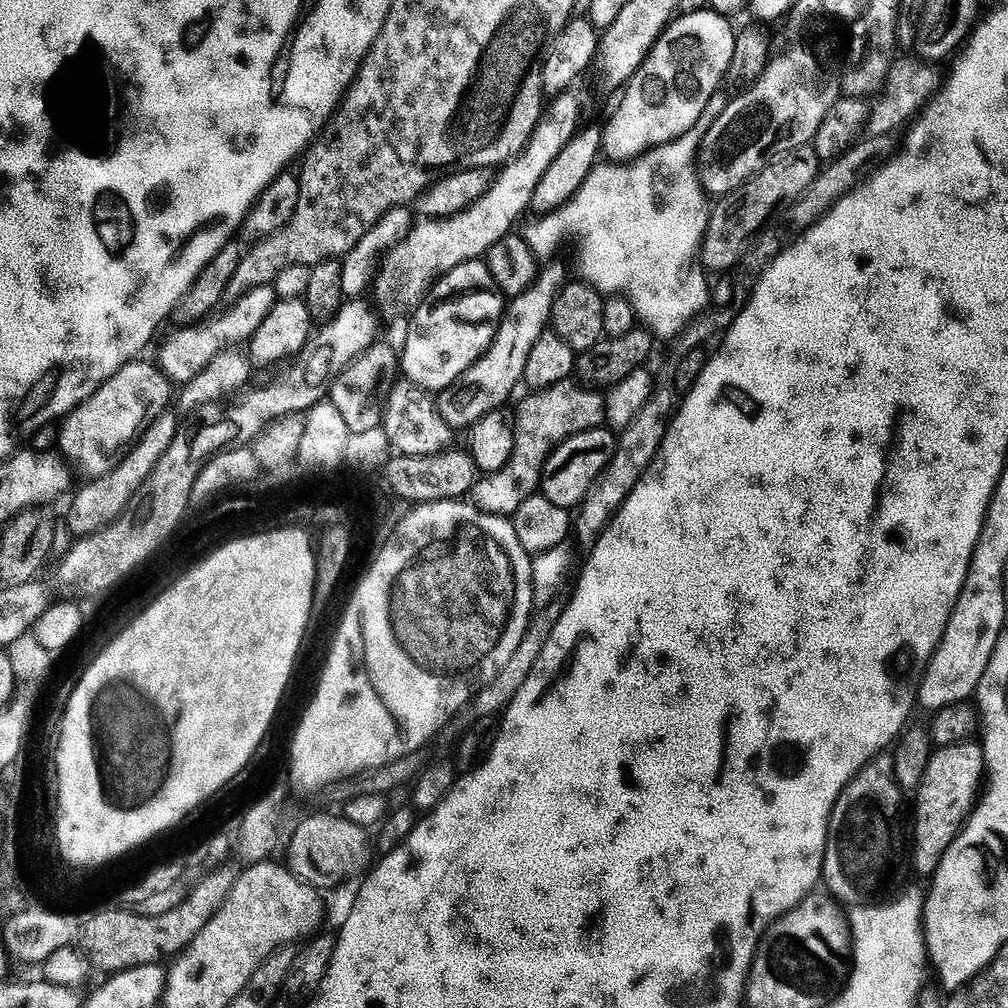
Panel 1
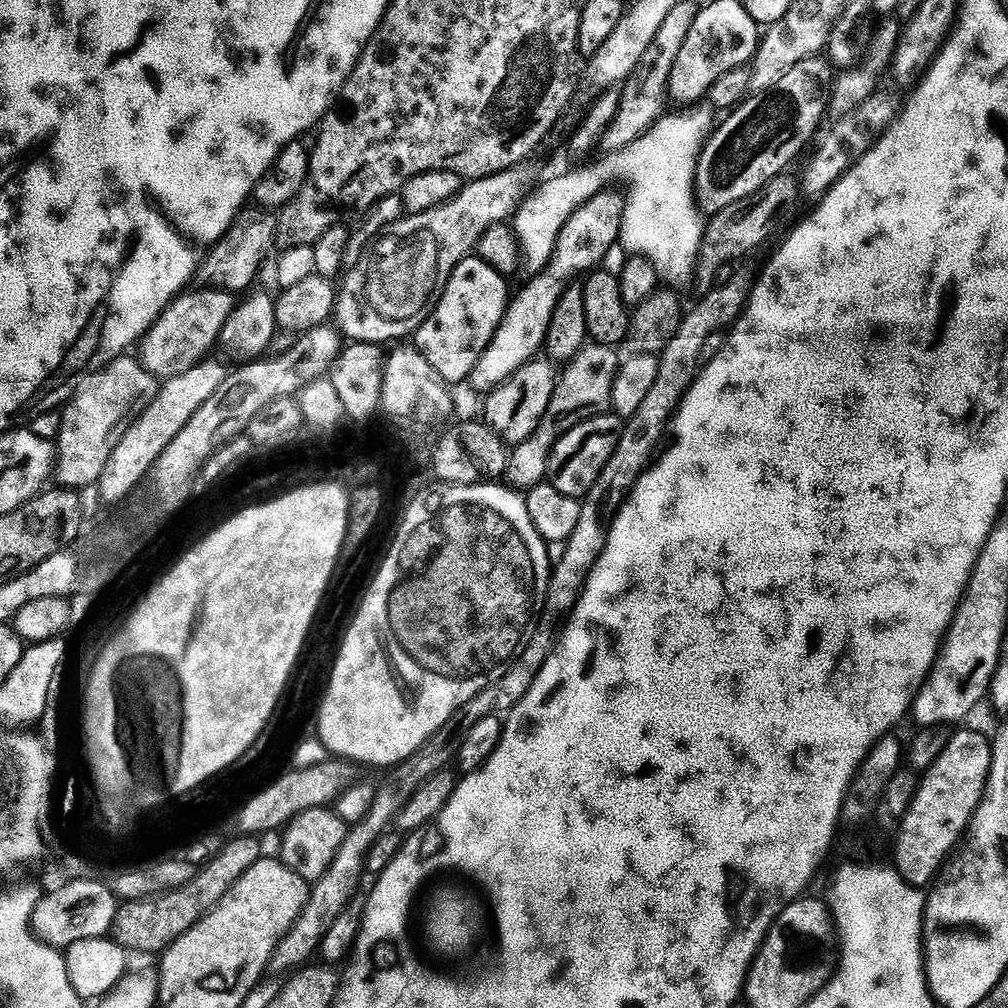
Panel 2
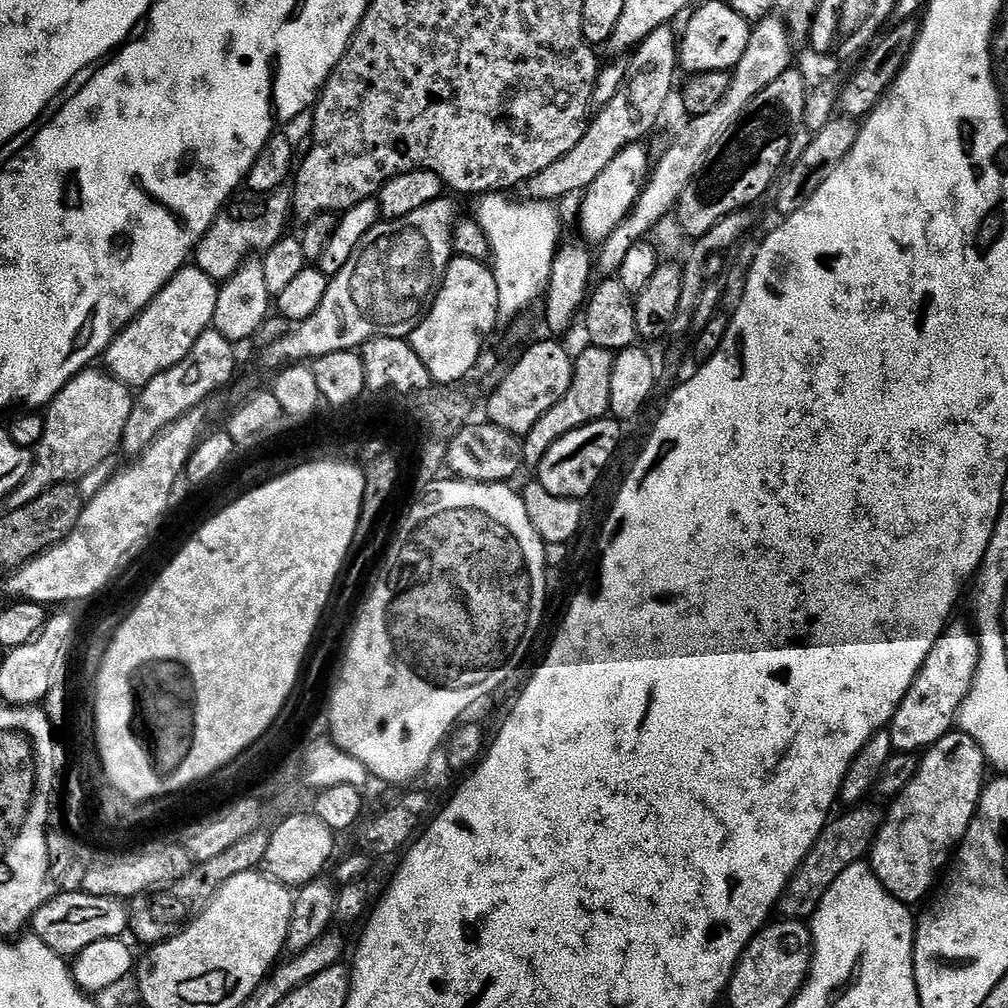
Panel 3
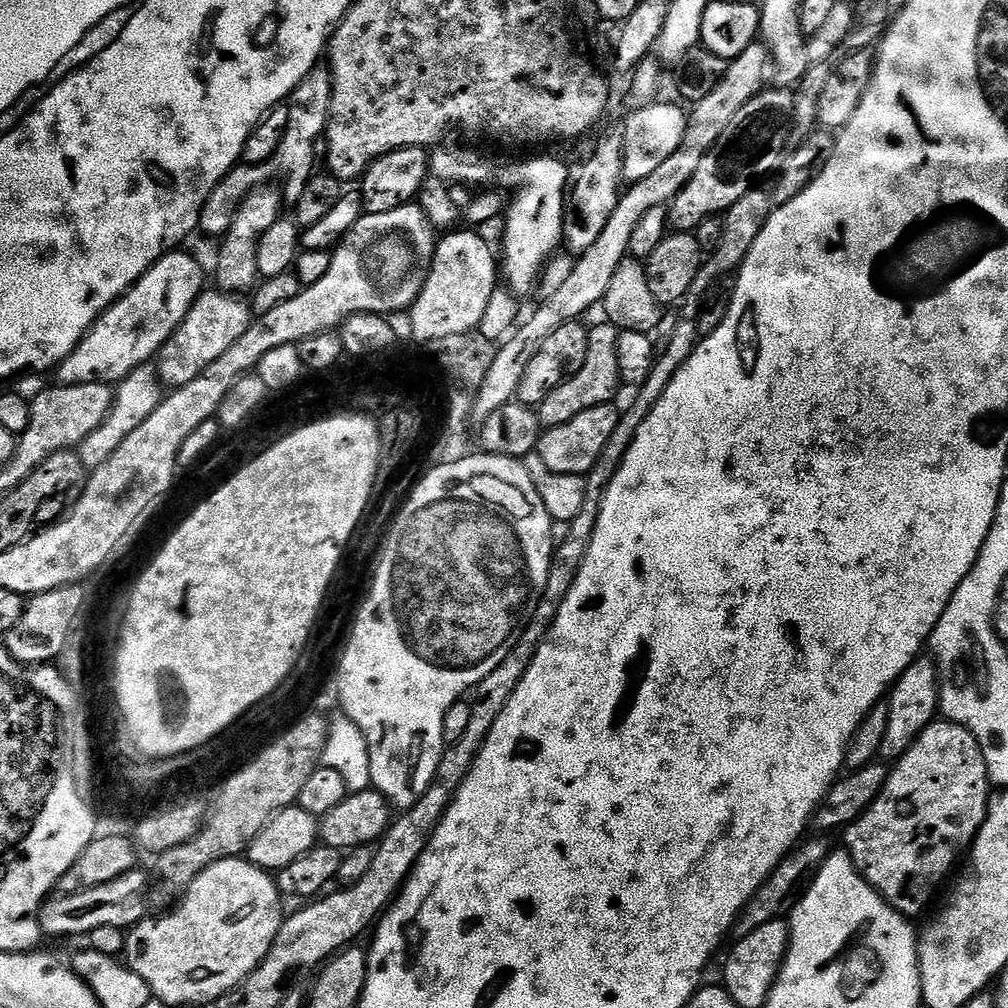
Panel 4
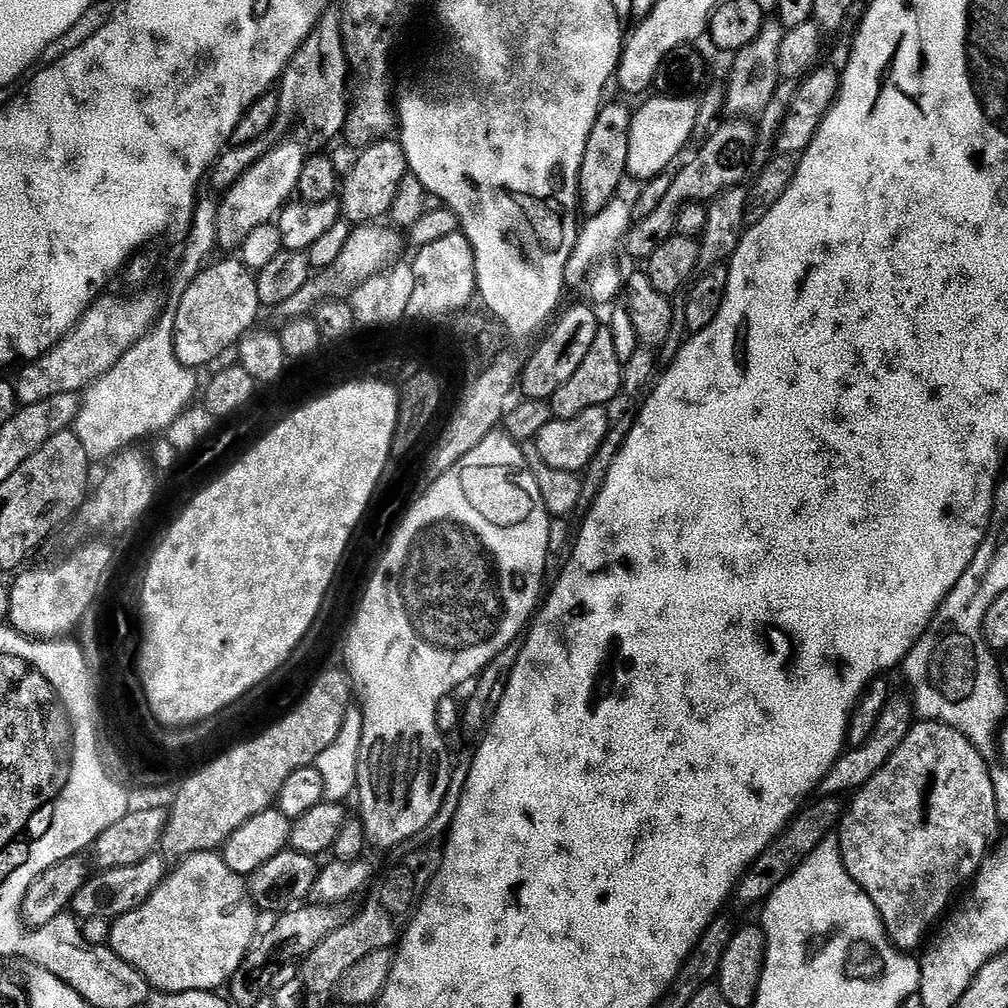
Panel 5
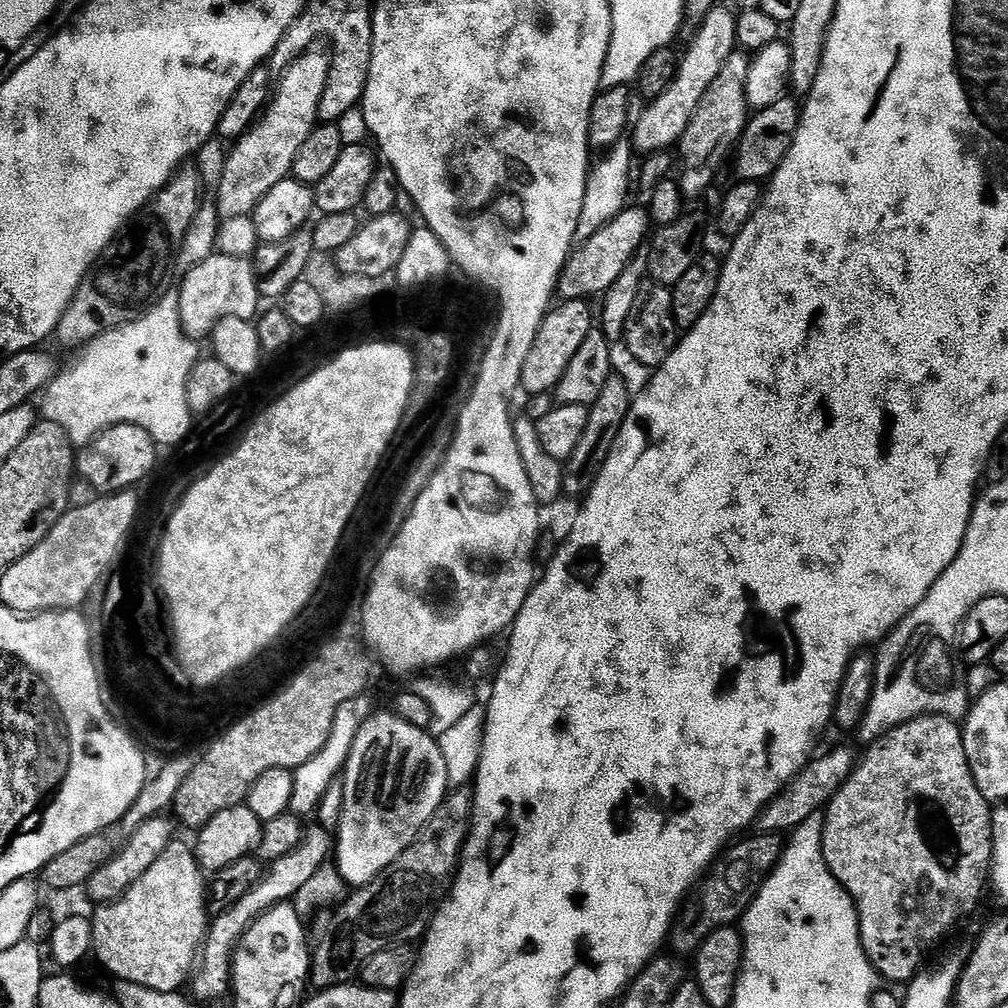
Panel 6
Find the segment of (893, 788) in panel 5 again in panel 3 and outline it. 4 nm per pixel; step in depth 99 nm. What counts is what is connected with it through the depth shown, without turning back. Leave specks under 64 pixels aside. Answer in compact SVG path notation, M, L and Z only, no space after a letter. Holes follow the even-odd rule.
M953 730L923 753L920 768L912 781L891 801L892 809L887 809L884 824L872 844L870 864L892 895L905 904L915 905L915 900L920 900L928 891L933 891L932 883L936 880L936 871L949 863L954 849L968 833L972 819L976 817L980 793L986 787L984 768L986 769L984 747L969 732Z

